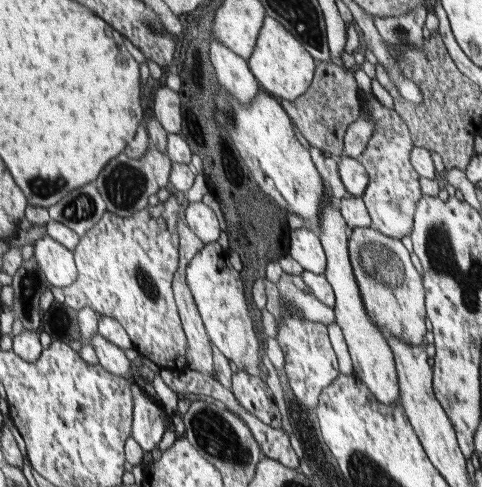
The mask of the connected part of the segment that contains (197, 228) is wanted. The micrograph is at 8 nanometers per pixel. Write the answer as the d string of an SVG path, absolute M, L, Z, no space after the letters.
M201 200L197 202L187 202L183 206L181 216L185 218L185 224L191 228L191 232L195 232L195 236L205 244L205 242L217 242L219 238L219 226L215 220L215 214L211 212L209 206L201 204Z

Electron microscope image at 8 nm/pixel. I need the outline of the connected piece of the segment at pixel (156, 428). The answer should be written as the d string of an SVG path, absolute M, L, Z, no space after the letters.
M127 374L123 380L127 382L127 388L131 388L131 394L133 394L131 440L137 440L137 444L145 452L151 452L151 448L157 448L157 442L161 440L163 432L171 426L171 420L165 422L161 418L161 406L153 404L153 400L149 400L139 390L139 386L131 378L131 374Z

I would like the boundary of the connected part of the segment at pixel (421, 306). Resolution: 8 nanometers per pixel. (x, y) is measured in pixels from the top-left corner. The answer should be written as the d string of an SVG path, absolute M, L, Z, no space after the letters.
M353 228L347 246L349 264L361 292L363 308L381 334L387 330L403 342L425 344L427 332L433 330L427 330L425 326L427 290L421 278L423 272L419 272L419 264L411 260L411 248L407 248L403 240L395 240L373 228Z

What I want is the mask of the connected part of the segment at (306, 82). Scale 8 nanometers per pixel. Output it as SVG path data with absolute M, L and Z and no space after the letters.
M265 16L259 36L255 38L255 50L249 56L247 64L255 80L259 82L261 90L265 90L269 96L283 98L283 100L297 100L311 86L317 62L305 50L305 46L291 32L287 32L287 28L283 28L283 24L279 24L271 16Z

